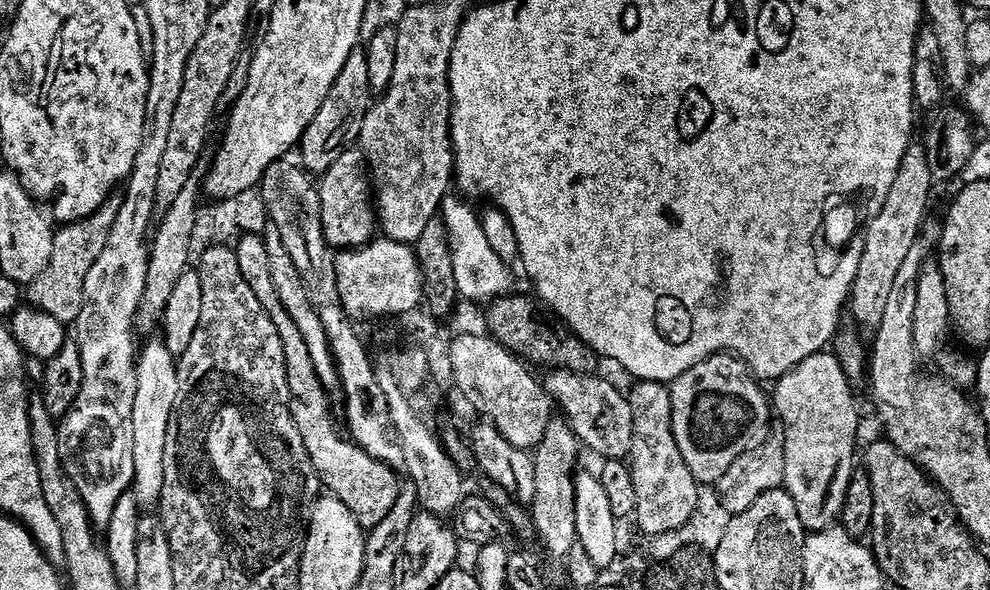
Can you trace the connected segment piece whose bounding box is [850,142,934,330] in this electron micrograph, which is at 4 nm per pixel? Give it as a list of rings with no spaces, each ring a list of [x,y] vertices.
[[[916,142],[916,156],[906,154],[908,160],[902,158],[902,166],[898,166],[898,175],[894,177],[894,186],[890,186],[890,194],[886,194],[886,202],[879,205],[862,236],[864,249],[860,252],[860,265],[857,266],[856,272],[854,271],[850,316],[852,312],[853,318],[868,330],[876,329],[882,322],[894,278],[898,275],[902,262],[906,262],[906,257],[910,255],[914,242],[922,234],[923,228],[920,227],[924,224],[928,199],[931,198],[934,187],[930,166],[924,168],[926,160],[920,160],[920,149],[923,146],[923,143]]]

